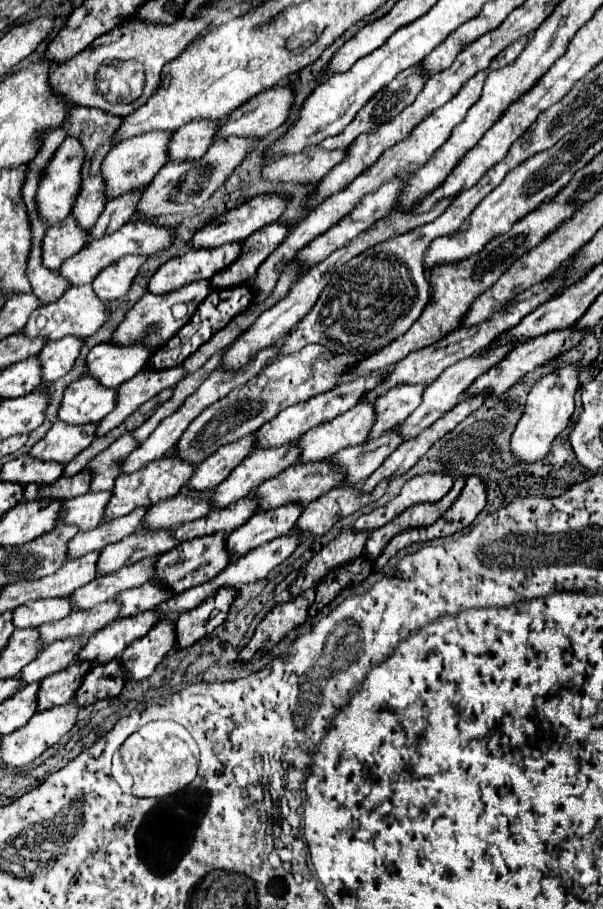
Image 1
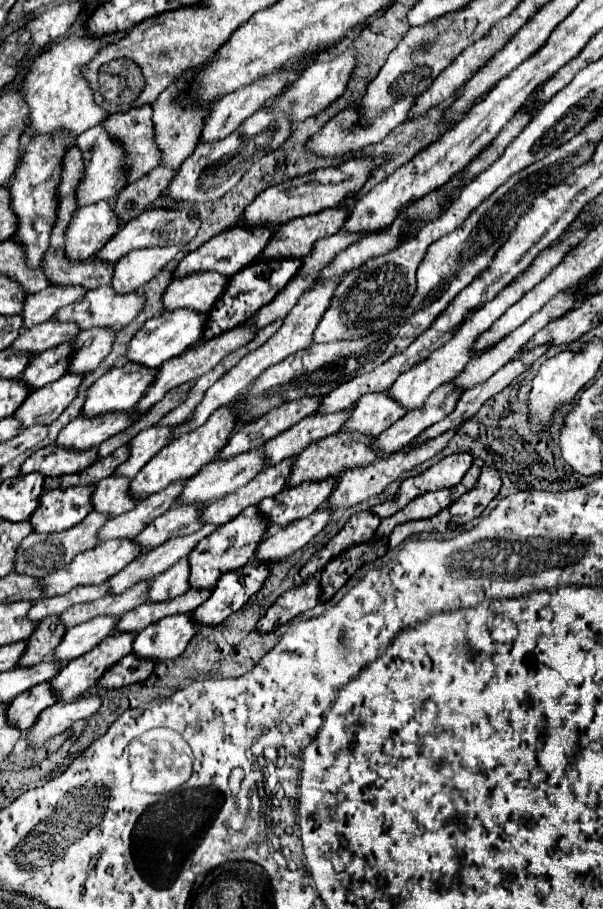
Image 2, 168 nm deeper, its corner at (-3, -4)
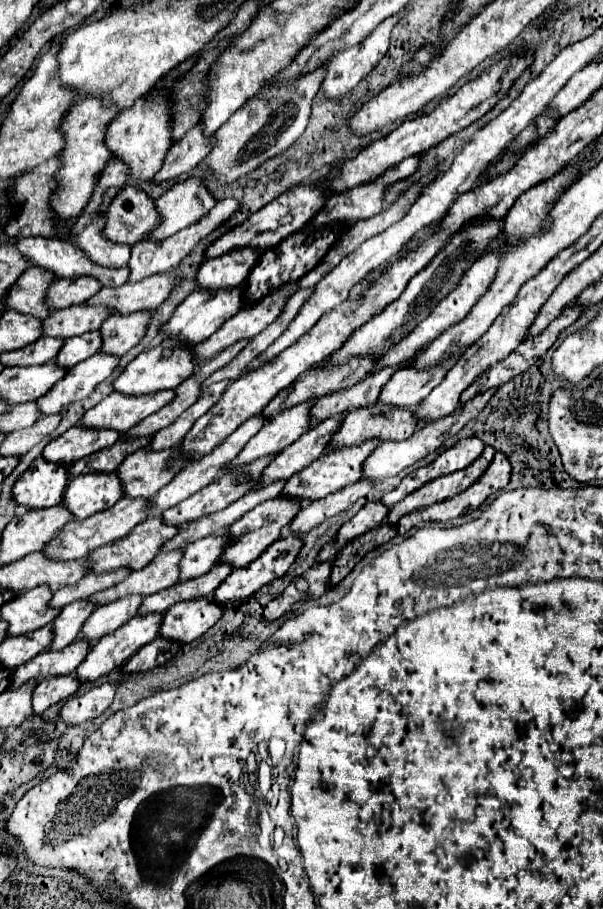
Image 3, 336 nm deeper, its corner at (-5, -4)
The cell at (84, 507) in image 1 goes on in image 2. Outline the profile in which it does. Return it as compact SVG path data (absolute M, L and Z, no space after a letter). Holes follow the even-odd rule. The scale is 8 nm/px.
M111 474L103 478L97 484L97 490L93 492L93 506L99 512L111 512L111 516L119 516L127 510L131 510L137 500L129 494L131 478Z

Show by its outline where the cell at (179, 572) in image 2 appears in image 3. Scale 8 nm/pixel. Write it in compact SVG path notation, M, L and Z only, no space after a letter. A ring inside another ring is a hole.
M207 536L189 544L179 562L179 582L207 574L215 566L213 560L221 556L221 544L225 544L225 536Z

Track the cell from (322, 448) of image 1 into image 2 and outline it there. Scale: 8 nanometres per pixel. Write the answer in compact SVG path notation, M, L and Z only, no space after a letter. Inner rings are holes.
M369 392L367 396L359 398L355 410L351 412L351 418L341 430L379 436L379 432L385 432L403 414L407 412L403 412L403 408L399 408L399 404L395 404L387 392Z

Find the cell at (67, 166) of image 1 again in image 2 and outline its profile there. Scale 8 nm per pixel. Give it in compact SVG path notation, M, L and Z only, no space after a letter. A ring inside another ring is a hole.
M97 124L95 128L83 132L77 136L79 148L85 152L85 176L77 188L77 202L79 206L95 204L99 200L115 202L119 192L127 186L127 154L121 140L111 138L109 132L105 132L103 124Z

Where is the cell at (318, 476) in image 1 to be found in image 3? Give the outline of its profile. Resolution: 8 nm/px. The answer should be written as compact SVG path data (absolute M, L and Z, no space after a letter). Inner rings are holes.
M377 404L361 408L343 418L337 432L331 436L327 450L341 446L359 446L367 440L401 442L417 430L413 412L377 412Z

